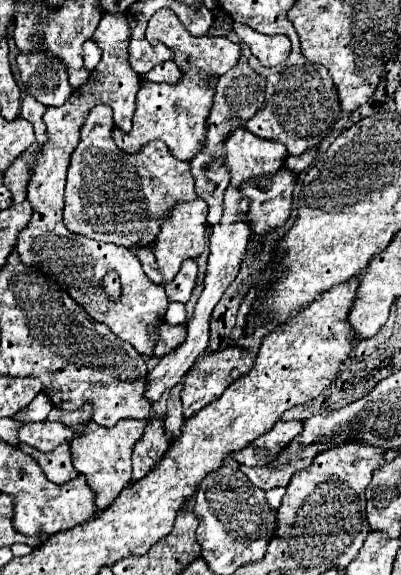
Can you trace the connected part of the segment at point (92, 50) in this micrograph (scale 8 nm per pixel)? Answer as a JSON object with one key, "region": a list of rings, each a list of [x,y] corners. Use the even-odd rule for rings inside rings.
{"region":[[[87,40],[85,42],[85,48],[83,48],[83,64],[85,64],[85,70],[93,70],[97,64],[99,64],[99,60],[101,60],[101,50],[99,50],[99,46],[93,42],[93,40]]]}

